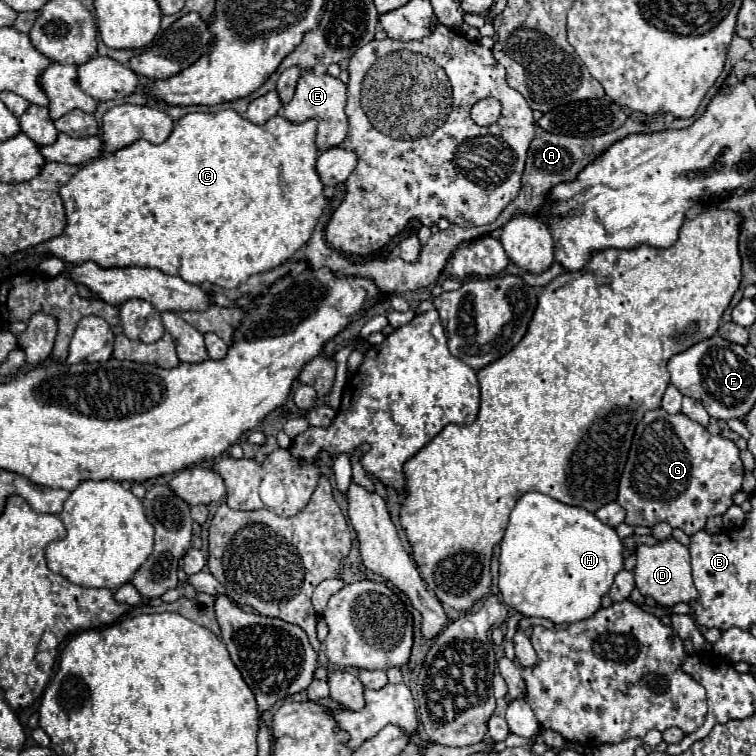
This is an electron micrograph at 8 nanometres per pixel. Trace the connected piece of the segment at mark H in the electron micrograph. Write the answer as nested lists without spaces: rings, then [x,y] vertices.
[[[525,493],[511,511],[499,557],[499,591],[503,601],[523,615],[543,617],[553,623],[575,623],[591,617],[609,593],[613,577],[623,569],[623,541],[611,525],[601,523],[595,513],[565,505],[543,493]]]

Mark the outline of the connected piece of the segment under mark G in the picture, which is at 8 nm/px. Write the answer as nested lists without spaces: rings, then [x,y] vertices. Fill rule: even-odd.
[[[655,409],[647,411],[635,429],[629,459],[619,481],[617,503],[627,511],[625,523],[633,527],[653,527],[665,521],[673,529],[681,529],[687,535],[693,535],[705,529],[705,521],[709,517],[723,515],[733,505],[733,495],[741,491],[743,475],[745,469],[739,457],[739,449],[733,441],[723,439],[721,435],[711,435],[703,425],[691,421],[683,413],[669,415],[663,409]]]

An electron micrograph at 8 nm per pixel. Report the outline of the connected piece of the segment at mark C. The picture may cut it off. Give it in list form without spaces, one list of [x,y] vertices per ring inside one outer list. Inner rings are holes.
[[[225,109],[219,113],[187,113],[185,117],[179,119],[179,125],[173,127],[171,135],[163,143],[153,145],[145,139],[137,139],[133,145],[127,145],[115,153],[105,153],[105,155],[93,159],[91,163],[87,163],[83,169],[79,169],[79,173],[75,173],[71,177],[71,181],[67,185],[63,185],[59,191],[63,197],[63,203],[65,203],[67,229],[63,231],[63,235],[37,245],[35,251],[37,253],[51,251],[59,259],[73,263],[73,265],[81,265],[85,261],[95,261],[101,267],[129,267],[129,265],[155,267],[159,271],[163,271],[165,275],[177,275],[177,277],[185,279],[187,283],[195,283],[195,285],[213,283],[213,285],[219,285],[225,289],[239,287],[251,275],[269,271],[269,269],[285,263],[289,257],[293,257],[293,253],[297,249],[301,249],[311,239],[313,229],[325,209],[323,183],[315,169],[315,163],[319,157],[315,135],[317,135],[315,119],[309,119],[303,123],[291,123],[285,117],[275,115],[265,125],[255,125],[255,123],[243,119],[233,109]]]

